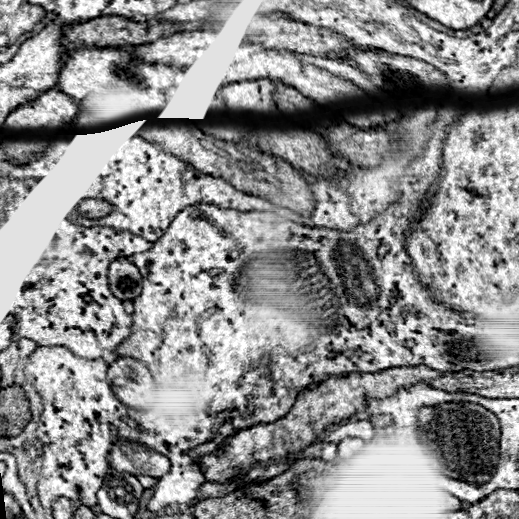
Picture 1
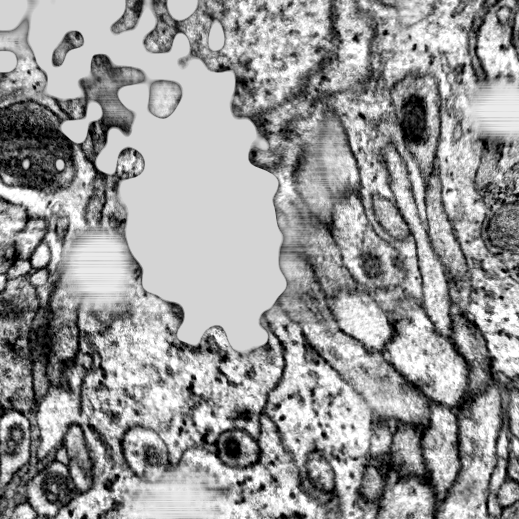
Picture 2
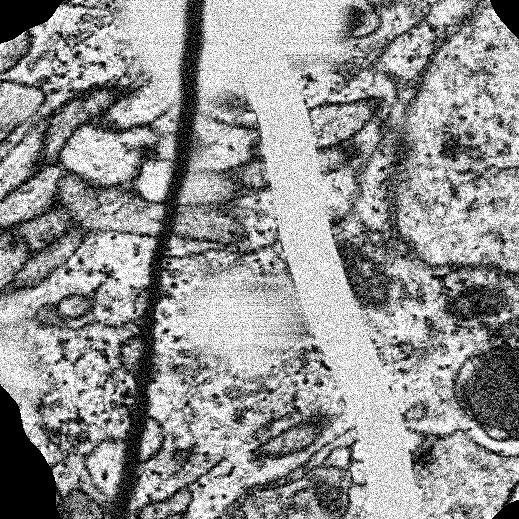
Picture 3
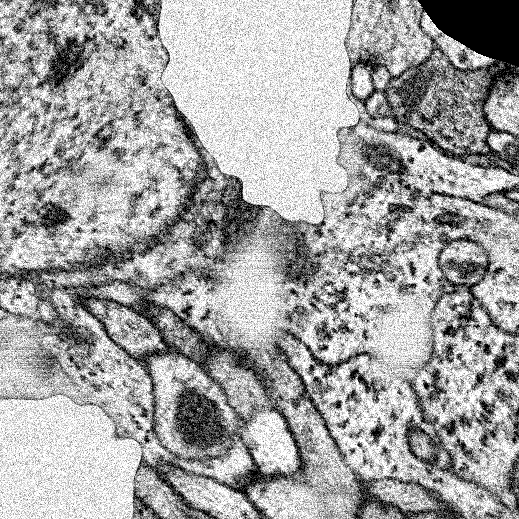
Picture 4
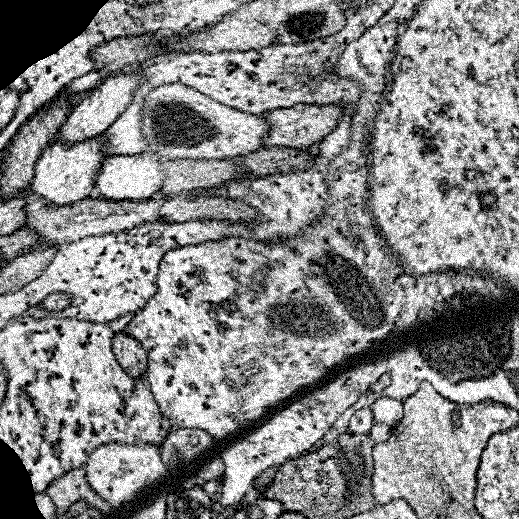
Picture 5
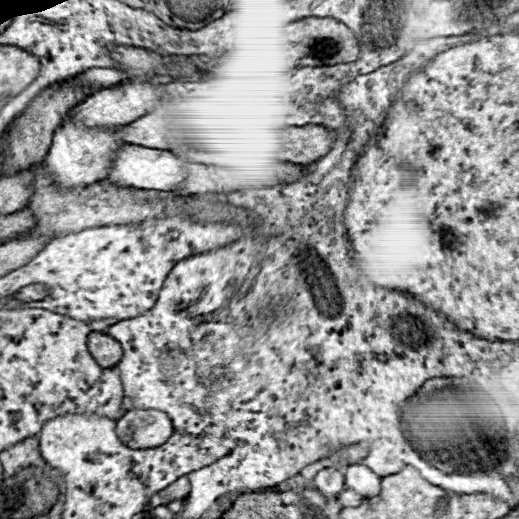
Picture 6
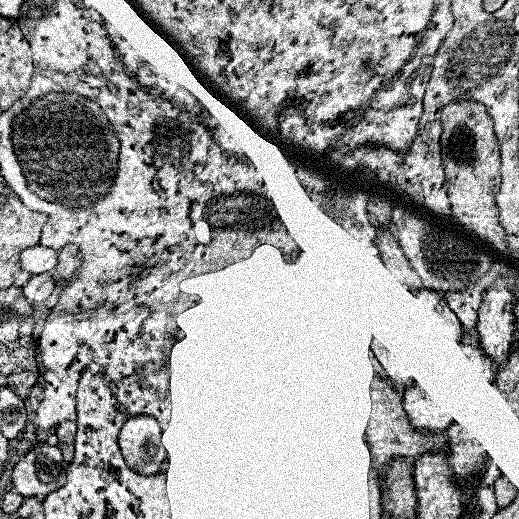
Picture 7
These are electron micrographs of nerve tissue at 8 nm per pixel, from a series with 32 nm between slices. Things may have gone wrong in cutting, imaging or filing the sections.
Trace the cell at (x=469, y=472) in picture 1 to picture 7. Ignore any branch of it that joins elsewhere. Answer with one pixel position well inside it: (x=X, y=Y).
(x=64, y=147)

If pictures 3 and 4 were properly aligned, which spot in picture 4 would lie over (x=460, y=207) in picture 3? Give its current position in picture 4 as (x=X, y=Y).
(x=121, y=166)

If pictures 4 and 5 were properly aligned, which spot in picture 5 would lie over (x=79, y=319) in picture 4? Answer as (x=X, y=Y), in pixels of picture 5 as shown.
(x=332, y=87)

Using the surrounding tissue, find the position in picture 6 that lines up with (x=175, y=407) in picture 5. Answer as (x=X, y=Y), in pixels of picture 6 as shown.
(x=140, y=392)

